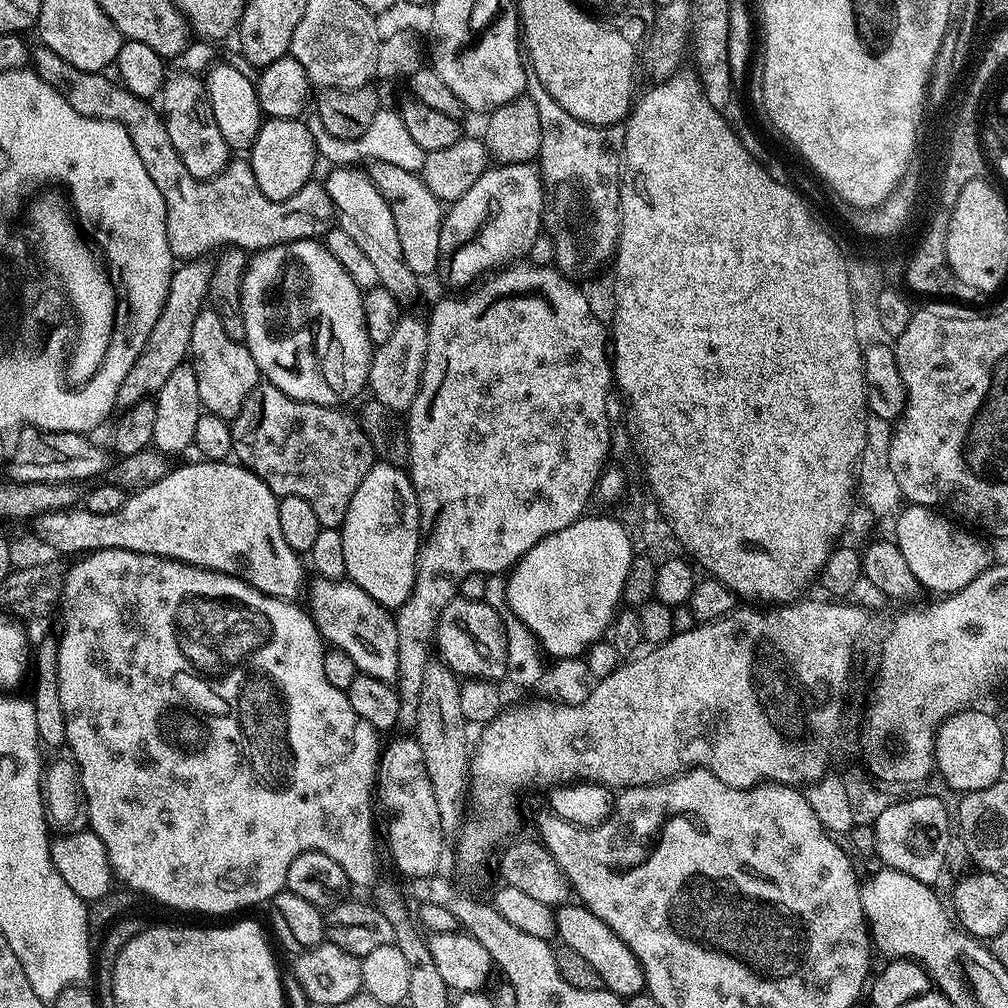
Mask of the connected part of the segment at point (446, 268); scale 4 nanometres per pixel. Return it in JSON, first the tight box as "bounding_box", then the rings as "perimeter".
{"bounding_box":[438,163,543,289],"perimeter":[[[531,163],[490,166],[462,198],[451,201],[449,208],[452,209],[449,212],[447,209],[440,221],[438,272],[448,279],[450,287],[467,289],[485,274],[519,261],[516,259],[526,255],[535,246],[536,239],[541,239],[543,184],[540,173]]]}

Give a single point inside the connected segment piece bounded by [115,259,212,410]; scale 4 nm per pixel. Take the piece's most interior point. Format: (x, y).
(167, 347)

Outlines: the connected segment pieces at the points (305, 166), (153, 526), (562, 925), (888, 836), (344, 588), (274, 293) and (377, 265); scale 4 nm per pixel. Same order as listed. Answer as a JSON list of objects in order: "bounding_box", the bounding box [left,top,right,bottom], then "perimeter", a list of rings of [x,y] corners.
[{"bounding_box":[250,119,318,202],"perimeter":[[[265,119],[258,130],[258,138],[250,149],[250,163],[258,190],[274,202],[282,202],[302,190],[313,179],[312,171],[316,168],[318,153],[316,137],[310,134],[303,119],[273,120]]]},{"bounding_box":[34,459,302,601],"perimeter":[[[201,459],[199,463],[184,464],[181,468],[173,467],[162,478],[158,478],[158,482],[131,493],[125,499],[124,505],[118,510],[114,510],[114,514],[94,514],[93,512],[88,512],[83,506],[77,506],[63,512],[46,512],[41,516],[37,516],[34,520],[36,536],[42,543],[49,544],[50,547],[57,548],[60,552],[87,554],[105,548],[106,550],[130,550],[138,554],[154,554],[155,556],[164,556],[167,560],[180,560],[183,564],[192,564],[196,568],[209,568],[215,572],[238,578],[242,582],[249,584],[251,588],[256,588],[267,596],[278,596],[282,600],[295,601],[297,599],[296,591],[299,590],[302,580],[301,557],[286,543],[286,538],[282,534],[282,525],[278,522],[278,506],[280,502],[277,496],[268,489],[266,482],[262,482],[262,478],[258,478],[249,468],[244,467],[239,462],[217,462],[215,460]]]},{"bounding_box":[555,902,645,998],"perimeter":[[[579,902],[561,904],[555,909],[555,914],[559,943],[570,946],[570,950],[575,950],[582,958],[586,958],[586,962],[590,962],[590,966],[598,970],[598,978],[602,978],[608,991],[621,998],[639,996],[645,991],[644,971],[638,958],[630,950],[630,946],[626,946],[626,942],[622,942],[622,938],[618,938],[618,934],[610,930],[610,926],[606,926],[606,922],[602,922]]]},{"bounding_box":[876,797,950,885],"perimeter":[[[937,797],[910,798],[890,806],[879,814],[876,822],[876,856],[879,863],[886,868],[893,868],[902,874],[910,874],[910,878],[918,878],[923,884],[939,885],[940,875],[944,872],[944,863],[948,860],[948,824],[950,828],[950,808],[947,803]]]},{"bounding_box":[308,578,398,683],"perimeter":[[[316,578],[308,596],[312,599],[311,618],[325,641],[349,654],[359,673],[393,683],[398,666],[395,615],[347,578]]]},{"bounding_box":[240,239,374,406],"perimeter":[[[319,239],[291,240],[259,249],[244,269],[240,309],[244,319],[243,343],[247,344],[261,377],[278,386],[282,394],[311,404],[344,406],[347,400],[365,391],[374,346],[364,325],[362,290],[342,270],[338,258],[330,254],[327,243]]]},{"bounding_box":[322,167,421,306],"perimeter":[[[348,167],[352,168],[336,168],[322,180],[324,189],[328,191],[332,199],[335,223],[342,230],[346,230],[346,234],[350,234],[350,238],[354,238],[354,242],[358,242],[358,246],[365,252],[366,258],[370,258],[374,271],[380,279],[379,287],[390,290],[390,294],[394,294],[394,298],[401,306],[408,306],[420,296],[421,277],[416,276],[414,270],[410,270],[408,259],[402,254],[402,246],[398,242],[398,226],[394,226],[394,218],[390,214],[390,206],[386,202],[386,198],[376,189],[372,179],[368,177],[367,171],[360,169],[359,172],[356,169],[359,167]]]}]

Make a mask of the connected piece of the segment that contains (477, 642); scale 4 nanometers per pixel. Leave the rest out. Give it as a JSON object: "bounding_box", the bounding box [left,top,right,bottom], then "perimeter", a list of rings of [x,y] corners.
{"bounding_box":[434,595,507,682],"perimeter":[[[457,595],[442,610],[436,623],[434,637],[435,647],[440,647],[443,659],[453,669],[466,673],[472,678],[481,678],[500,682],[507,674],[507,636],[504,629],[504,617],[487,602],[482,600],[467,600],[465,596]]]}

